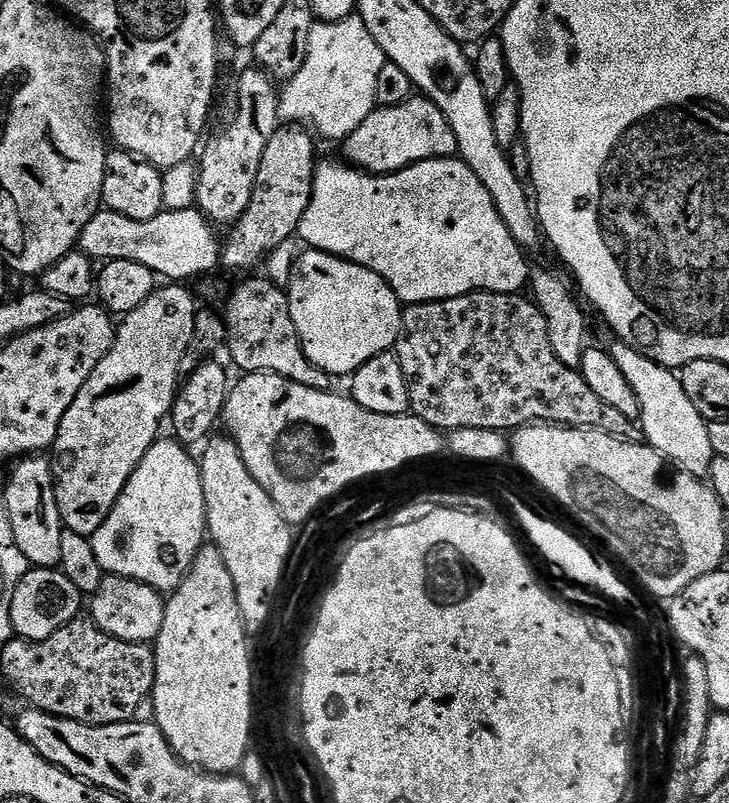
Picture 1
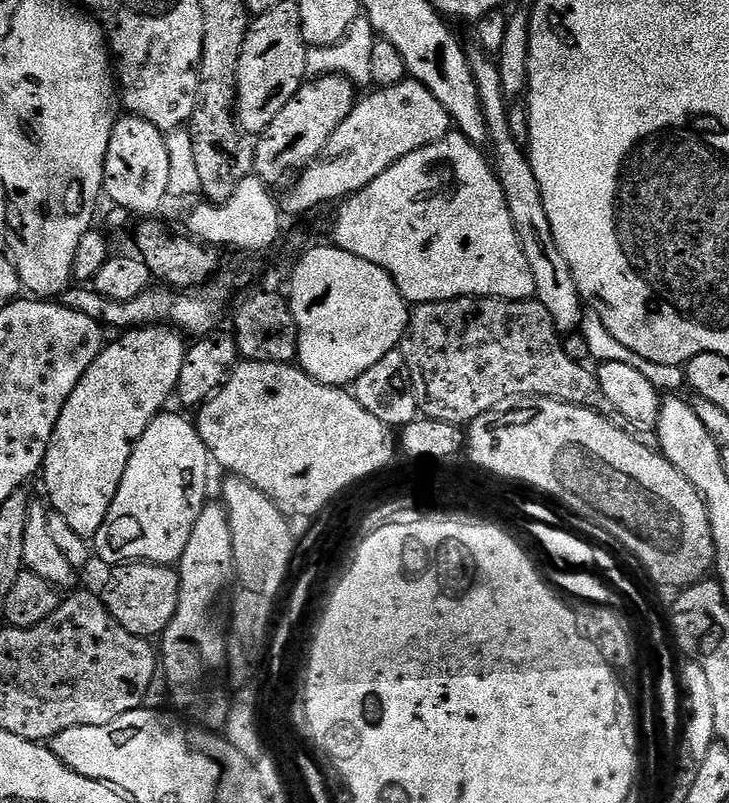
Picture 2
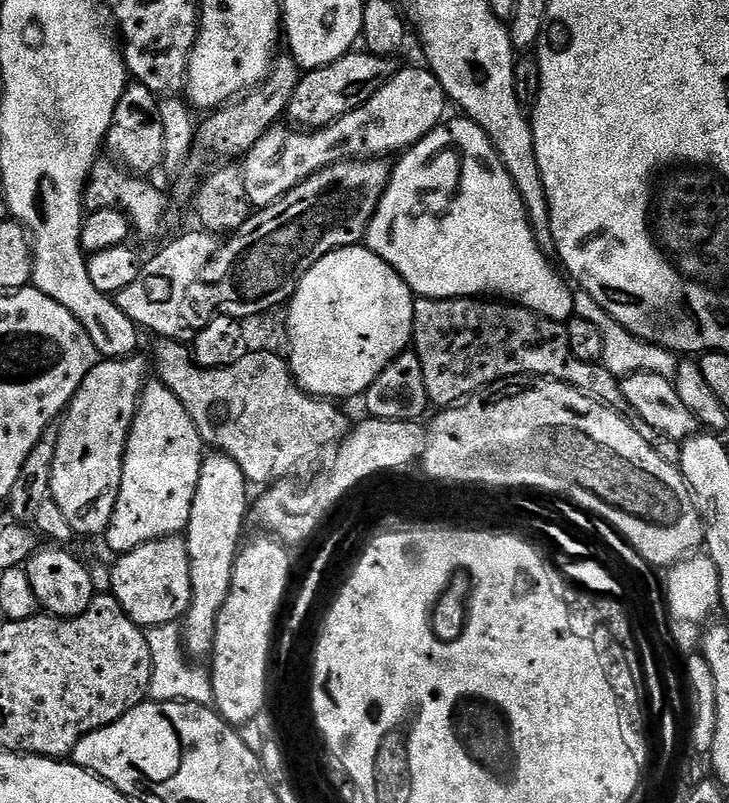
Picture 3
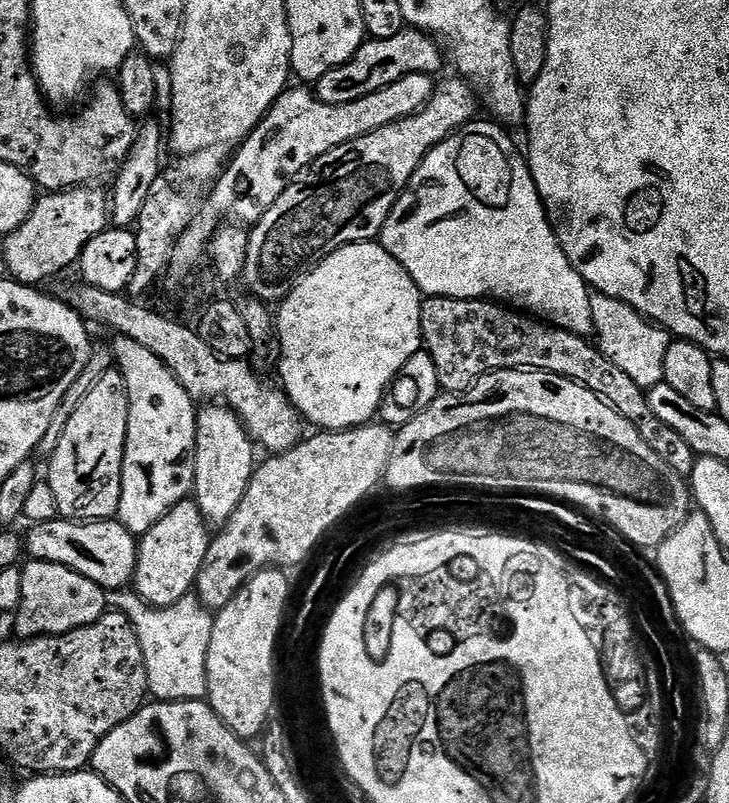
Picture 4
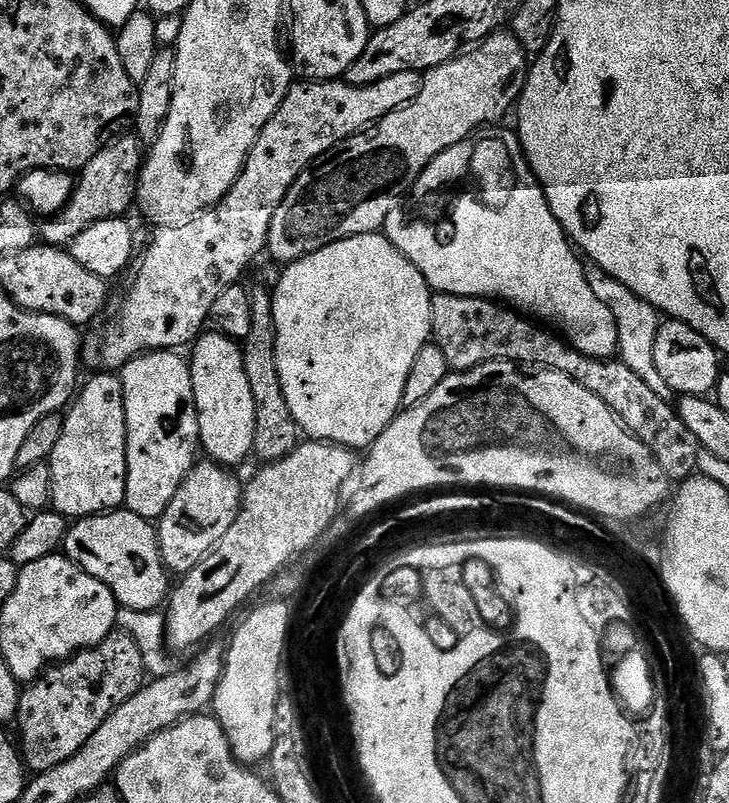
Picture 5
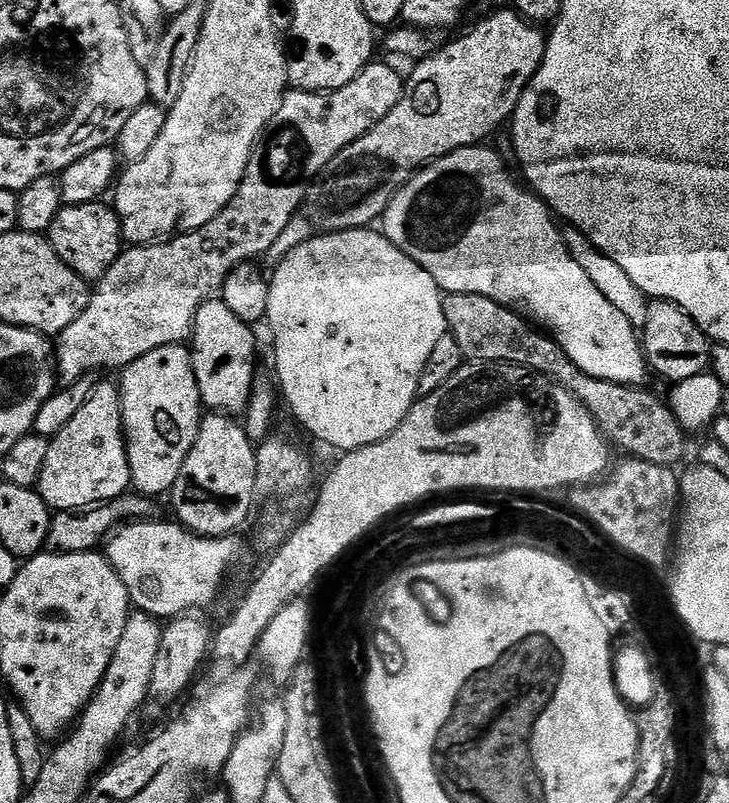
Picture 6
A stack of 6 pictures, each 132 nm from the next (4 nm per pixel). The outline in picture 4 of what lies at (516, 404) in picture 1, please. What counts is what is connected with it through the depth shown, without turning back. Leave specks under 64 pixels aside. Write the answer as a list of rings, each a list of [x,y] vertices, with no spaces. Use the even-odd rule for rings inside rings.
[[[429,296],[422,306],[422,348],[434,358],[434,366],[438,366],[438,382],[448,394],[464,392],[489,372],[503,368],[523,368],[570,378],[598,394],[618,410],[622,418],[629,420],[638,434],[642,434],[646,446],[657,452],[666,466],[673,468],[679,476],[691,477],[698,459],[696,452],[690,450],[682,434],[670,430],[670,426],[654,414],[645,388],[614,366],[614,362],[610,362],[591,339],[553,328],[535,315],[487,298],[455,300]]]

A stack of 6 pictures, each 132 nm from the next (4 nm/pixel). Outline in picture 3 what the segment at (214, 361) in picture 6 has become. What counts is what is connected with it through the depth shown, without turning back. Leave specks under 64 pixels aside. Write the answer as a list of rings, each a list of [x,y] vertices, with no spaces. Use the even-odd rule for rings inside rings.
[[[223,454],[205,455],[204,465],[198,474],[198,490],[194,494],[194,502],[190,510],[190,522],[186,529],[188,553],[190,554],[190,582],[192,583],[192,601],[182,621],[183,644],[189,657],[211,657],[212,643],[216,633],[218,614],[226,602],[232,589],[232,571],[236,565],[236,558],[240,554],[244,536],[244,520],[250,516],[250,485],[242,474],[238,462]]]

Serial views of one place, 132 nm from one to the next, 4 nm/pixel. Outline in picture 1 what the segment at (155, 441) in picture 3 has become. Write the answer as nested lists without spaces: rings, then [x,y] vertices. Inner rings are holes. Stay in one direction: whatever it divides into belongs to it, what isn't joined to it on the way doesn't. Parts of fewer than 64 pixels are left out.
[[[175,438],[157,439],[130,474],[114,510],[90,537],[94,554],[109,576],[134,578],[161,594],[175,592],[198,550],[206,543],[208,511],[199,463]]]

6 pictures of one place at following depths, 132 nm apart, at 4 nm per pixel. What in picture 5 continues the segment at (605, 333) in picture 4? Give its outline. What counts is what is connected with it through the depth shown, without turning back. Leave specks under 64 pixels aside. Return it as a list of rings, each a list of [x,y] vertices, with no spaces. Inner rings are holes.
[[[585,263],[584,273],[586,282],[590,282],[590,290],[594,290],[594,298],[598,298],[598,302],[605,304],[606,310],[614,314],[614,326],[618,332],[618,359],[630,366],[630,370],[634,370],[634,374],[638,374],[638,378],[642,378],[642,382],[646,382],[646,386],[650,386],[650,390],[658,394],[658,398],[671,401],[674,393],[670,386],[666,386],[662,374],[658,374],[658,366],[654,362],[654,338],[658,338],[661,313],[653,304],[638,299],[629,288],[622,286],[618,278],[610,278],[610,274],[606,274],[606,270],[602,270],[597,264]]]

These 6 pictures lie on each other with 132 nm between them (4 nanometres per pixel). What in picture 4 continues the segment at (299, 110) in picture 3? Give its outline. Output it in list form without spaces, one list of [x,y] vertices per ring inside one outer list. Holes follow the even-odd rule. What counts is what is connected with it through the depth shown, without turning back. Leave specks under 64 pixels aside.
[[[411,26],[394,34],[394,38],[365,39],[348,61],[334,70],[326,70],[326,74],[314,82],[316,97],[327,104],[358,102],[366,94],[374,94],[390,86],[390,82],[398,82],[398,78],[406,78],[410,74],[435,77],[436,71],[444,64],[440,52],[442,53],[441,45],[433,37]]]

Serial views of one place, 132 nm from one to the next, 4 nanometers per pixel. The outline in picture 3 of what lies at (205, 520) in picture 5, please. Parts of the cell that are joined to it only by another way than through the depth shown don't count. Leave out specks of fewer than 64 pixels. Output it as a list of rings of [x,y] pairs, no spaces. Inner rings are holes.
[[[183,535],[146,542],[134,550],[117,555],[115,560],[111,565],[111,596],[135,624],[147,630],[183,621],[192,601],[190,554],[187,539]]]

